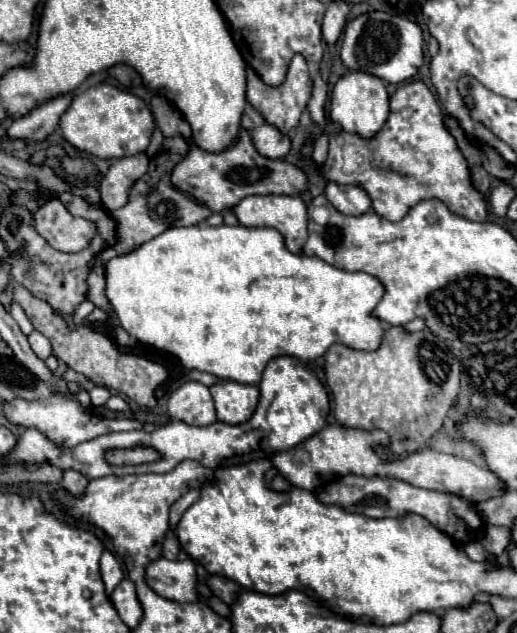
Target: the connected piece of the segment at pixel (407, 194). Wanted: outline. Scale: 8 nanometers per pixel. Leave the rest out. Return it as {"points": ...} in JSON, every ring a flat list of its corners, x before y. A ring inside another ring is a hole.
{"points":[[409,81,391,95,391,113,375,139,365,141,351,133,329,137,329,155,319,173,341,185,359,185,373,199,373,211,389,221,399,221,411,207,425,199,441,199,453,213,469,221,487,219,487,199,473,187,467,161,463,159,453,135,443,125,441,107,423,81],[359,145,373,153,373,167,365,173,343,173,343,147]]}

